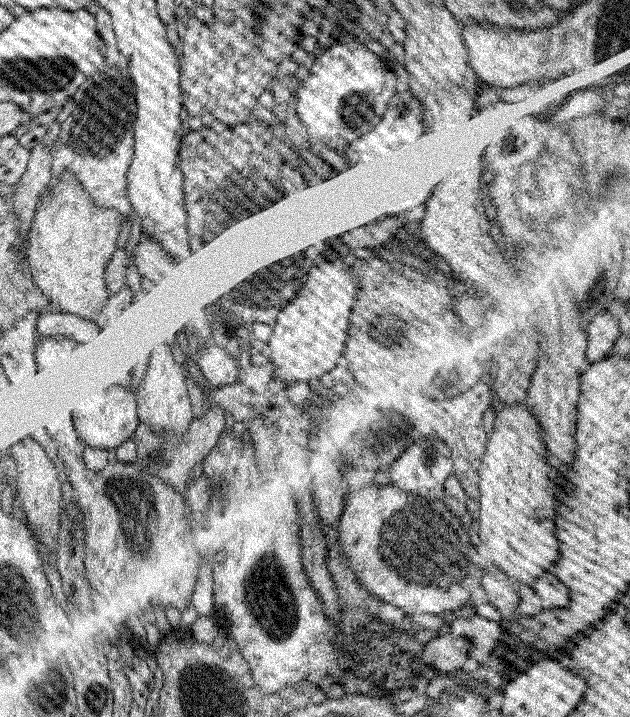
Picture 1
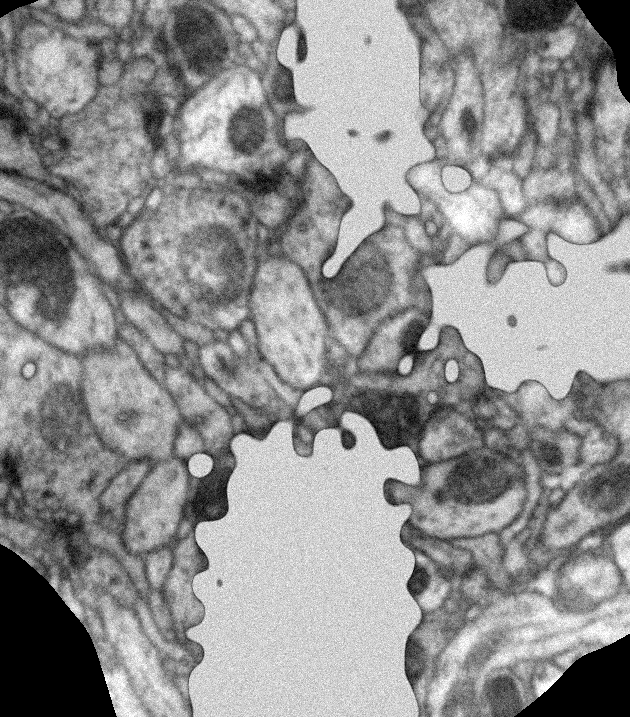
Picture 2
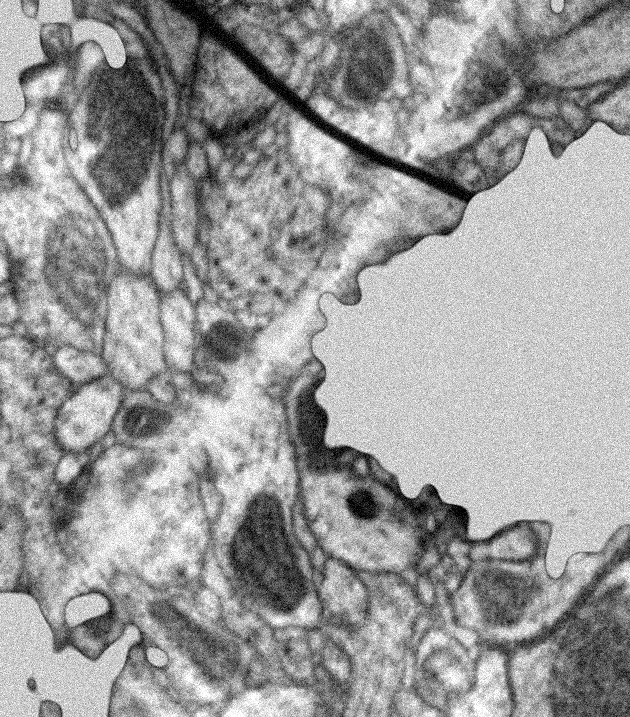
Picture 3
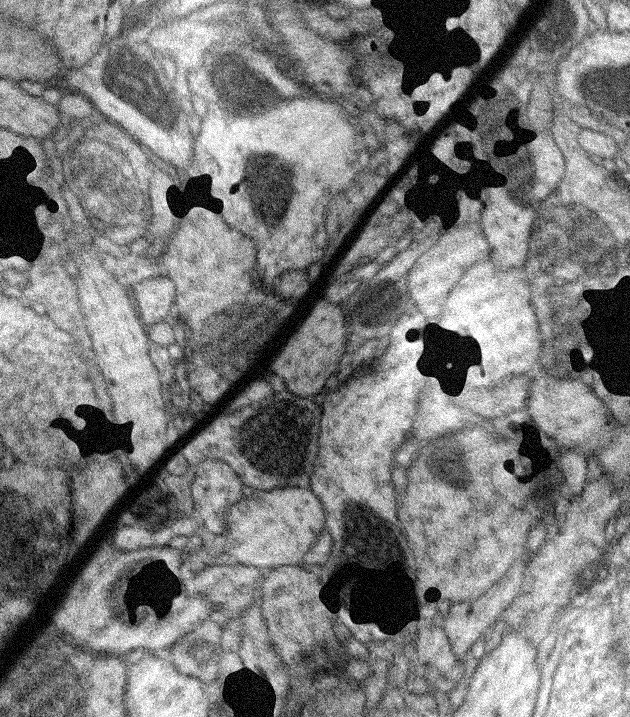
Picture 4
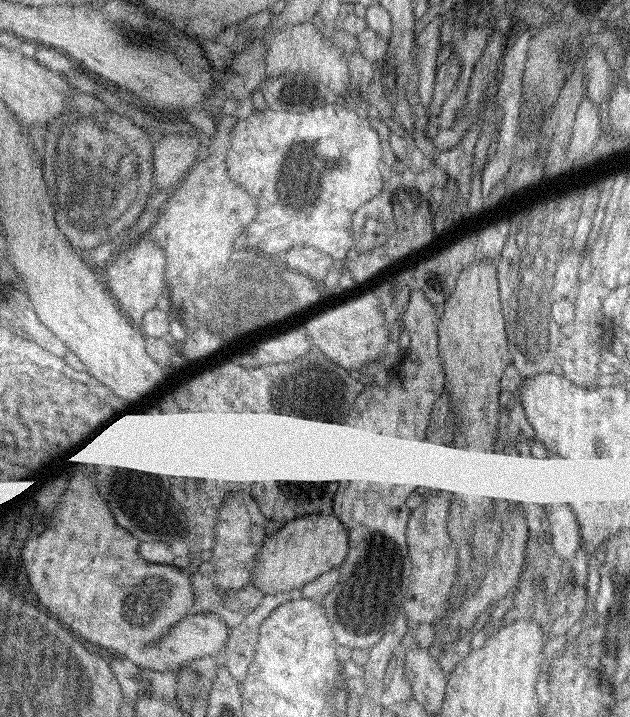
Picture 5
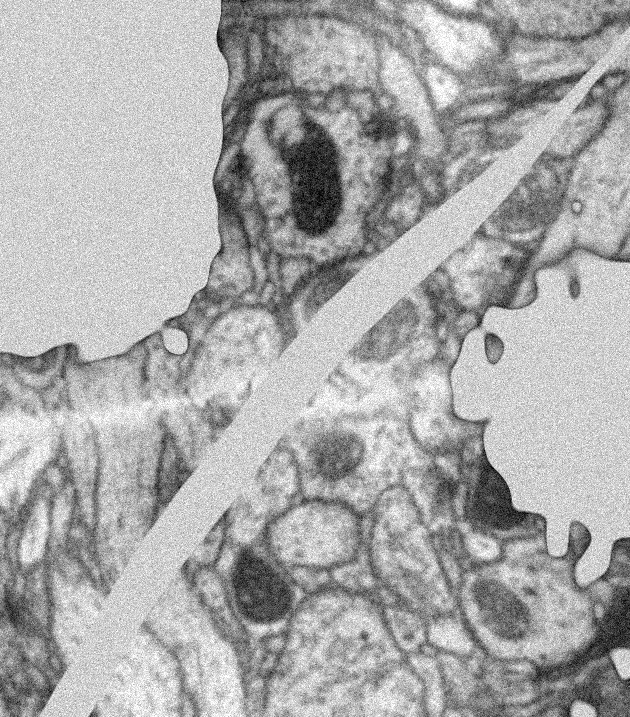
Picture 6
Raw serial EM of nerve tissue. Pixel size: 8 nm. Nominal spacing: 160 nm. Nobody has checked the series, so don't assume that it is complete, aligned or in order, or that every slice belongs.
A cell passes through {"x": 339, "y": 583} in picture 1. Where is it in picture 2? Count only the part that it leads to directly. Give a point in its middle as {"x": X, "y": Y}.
{"x": 486, "y": 548}

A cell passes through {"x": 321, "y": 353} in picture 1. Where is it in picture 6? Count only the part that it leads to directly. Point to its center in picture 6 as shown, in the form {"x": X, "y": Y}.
{"x": 243, "y": 349}

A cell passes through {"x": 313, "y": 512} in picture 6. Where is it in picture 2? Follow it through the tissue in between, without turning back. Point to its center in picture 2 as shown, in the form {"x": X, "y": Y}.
{"x": 474, "y": 494}

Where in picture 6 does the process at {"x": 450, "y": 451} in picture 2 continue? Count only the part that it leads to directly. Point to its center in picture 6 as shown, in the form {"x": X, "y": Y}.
{"x": 405, "y": 560}

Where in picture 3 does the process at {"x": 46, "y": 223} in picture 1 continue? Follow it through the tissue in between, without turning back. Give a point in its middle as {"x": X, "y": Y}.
{"x": 134, "y": 348}

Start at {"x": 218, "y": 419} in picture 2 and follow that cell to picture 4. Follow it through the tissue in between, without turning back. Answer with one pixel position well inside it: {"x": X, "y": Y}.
{"x": 436, "y": 268}

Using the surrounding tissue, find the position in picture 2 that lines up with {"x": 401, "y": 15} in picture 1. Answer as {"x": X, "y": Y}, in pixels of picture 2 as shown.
{"x": 224, "y": 19}

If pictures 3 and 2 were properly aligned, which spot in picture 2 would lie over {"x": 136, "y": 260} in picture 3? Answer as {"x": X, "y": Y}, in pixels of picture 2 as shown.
{"x": 106, "y": 360}

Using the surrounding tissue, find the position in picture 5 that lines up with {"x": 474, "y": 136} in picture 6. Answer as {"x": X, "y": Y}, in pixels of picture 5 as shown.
{"x": 138, "y": 127}

